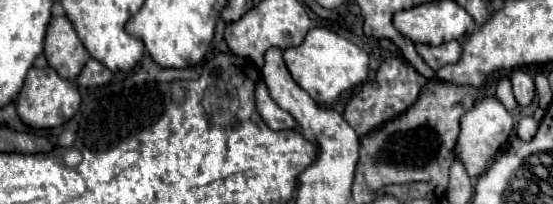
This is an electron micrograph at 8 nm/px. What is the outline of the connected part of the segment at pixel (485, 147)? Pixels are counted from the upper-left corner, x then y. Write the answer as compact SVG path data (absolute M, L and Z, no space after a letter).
M495 97L481 99L473 109L469 109L461 117L461 133L453 153L465 165L465 171L469 173L469 177L479 177L489 169L489 163L499 155L501 147L509 143L513 135L513 127L515 125L513 125L511 113Z

